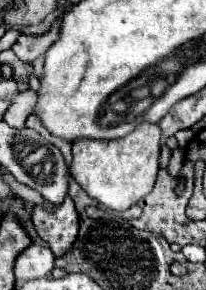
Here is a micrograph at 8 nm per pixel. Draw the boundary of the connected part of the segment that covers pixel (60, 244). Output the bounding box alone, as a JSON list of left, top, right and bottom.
[32,196,78,258]

